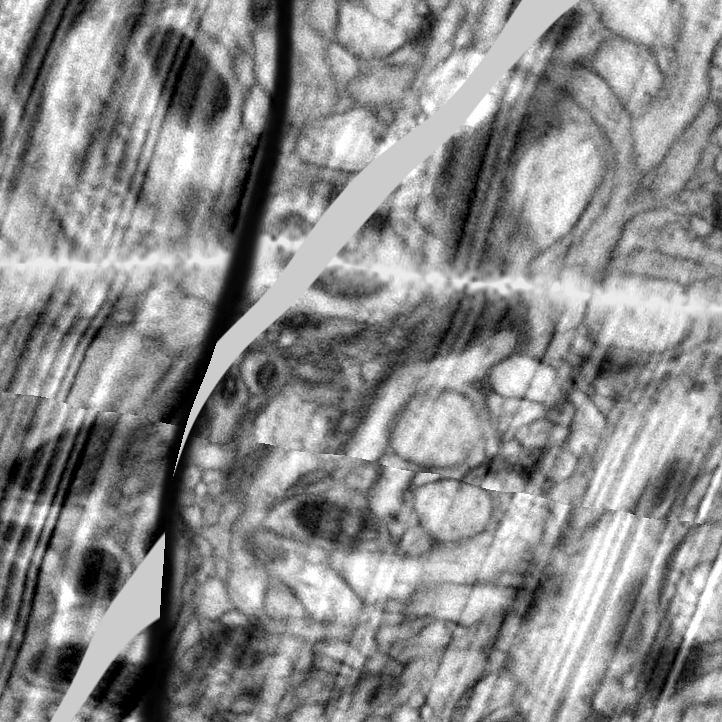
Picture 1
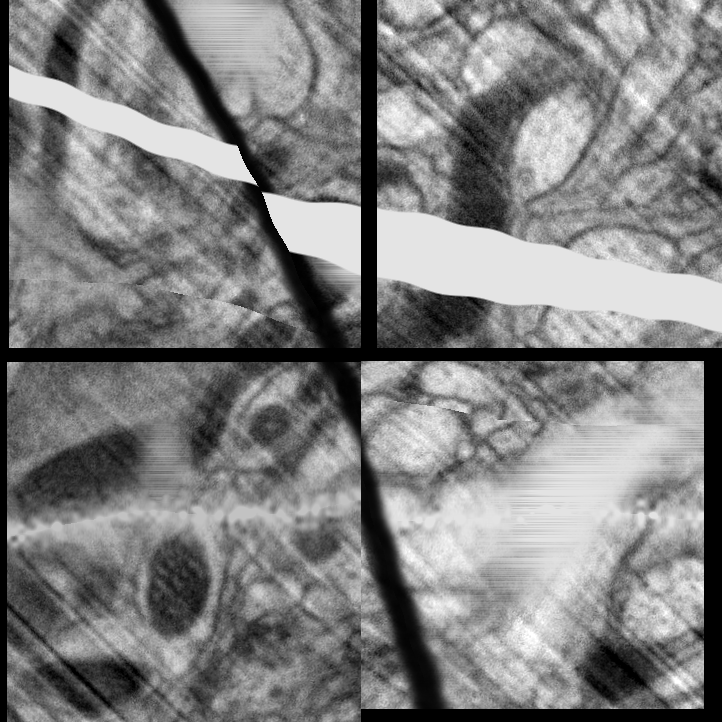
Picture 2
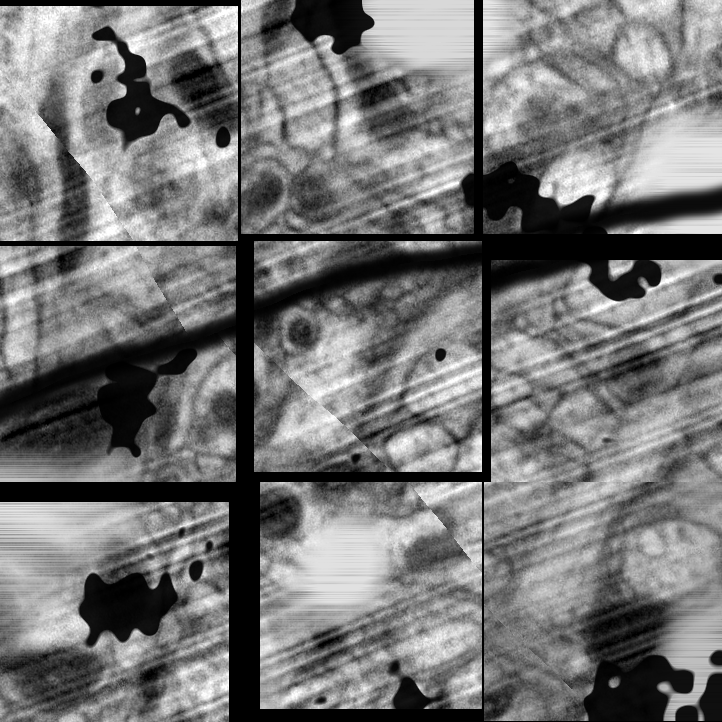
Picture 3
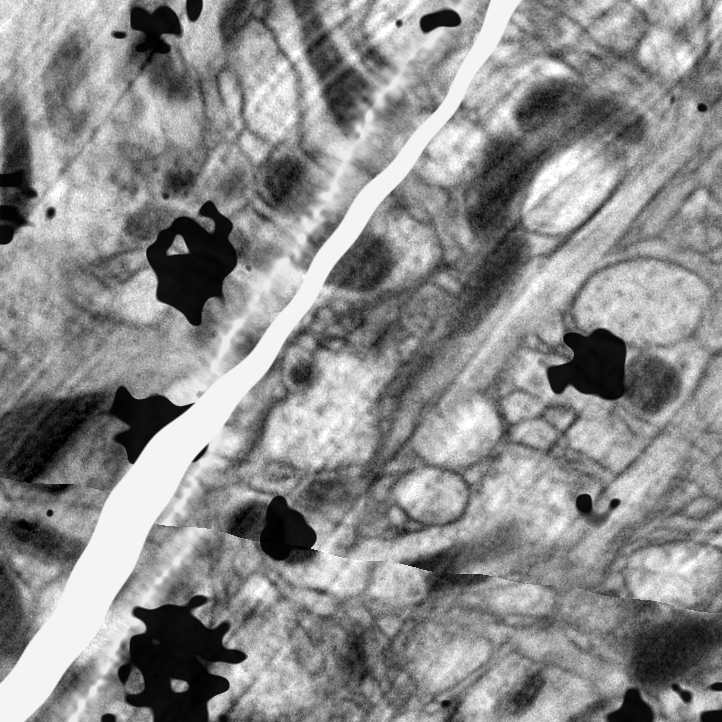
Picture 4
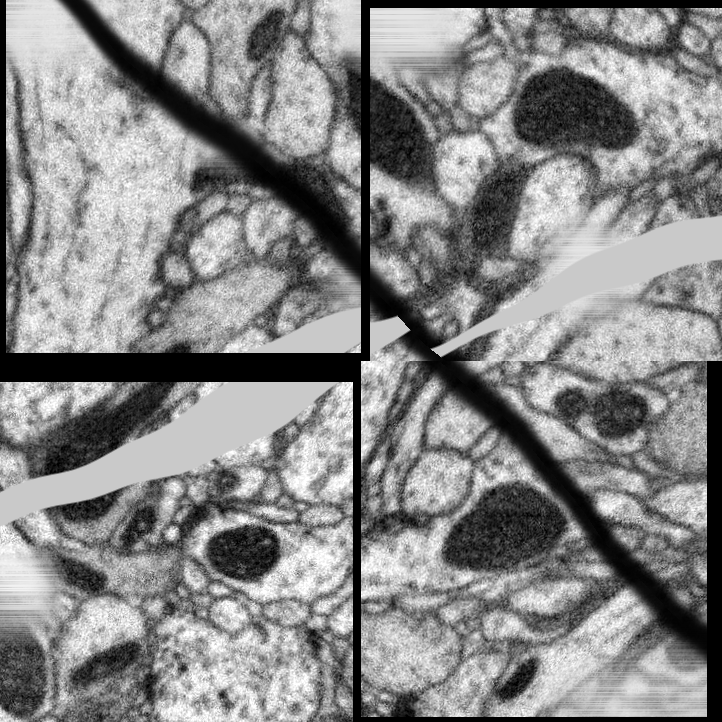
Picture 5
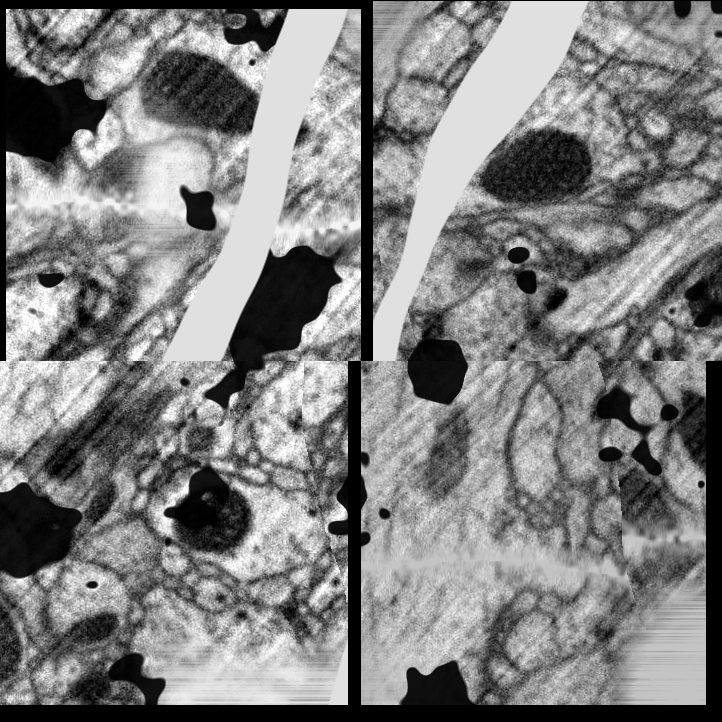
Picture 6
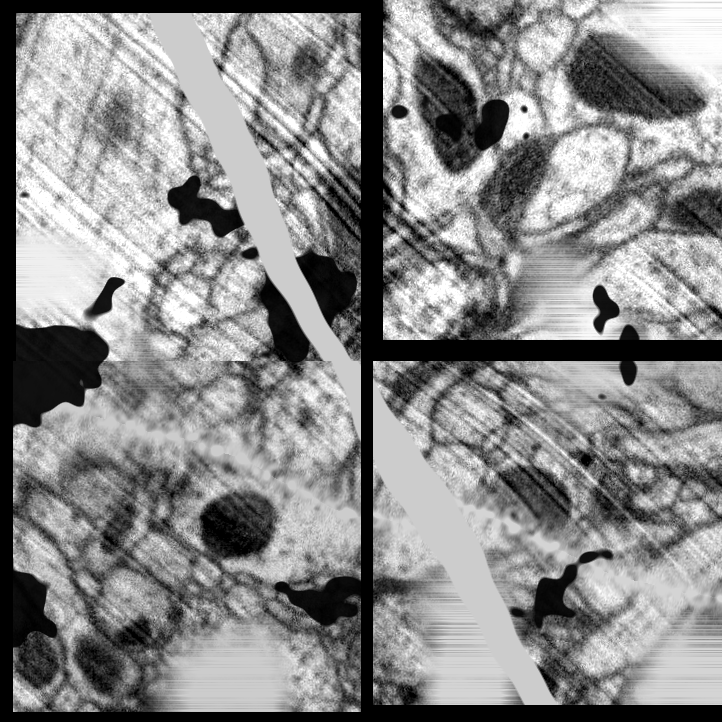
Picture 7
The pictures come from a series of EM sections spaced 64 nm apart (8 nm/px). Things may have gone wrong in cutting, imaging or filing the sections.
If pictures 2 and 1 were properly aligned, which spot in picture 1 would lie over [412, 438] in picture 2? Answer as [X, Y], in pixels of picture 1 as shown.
[442, 433]

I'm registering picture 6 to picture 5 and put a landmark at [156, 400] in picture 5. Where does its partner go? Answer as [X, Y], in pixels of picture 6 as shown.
[141, 403]

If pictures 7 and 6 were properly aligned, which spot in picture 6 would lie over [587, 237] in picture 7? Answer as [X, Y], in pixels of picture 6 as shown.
[190, 248]

